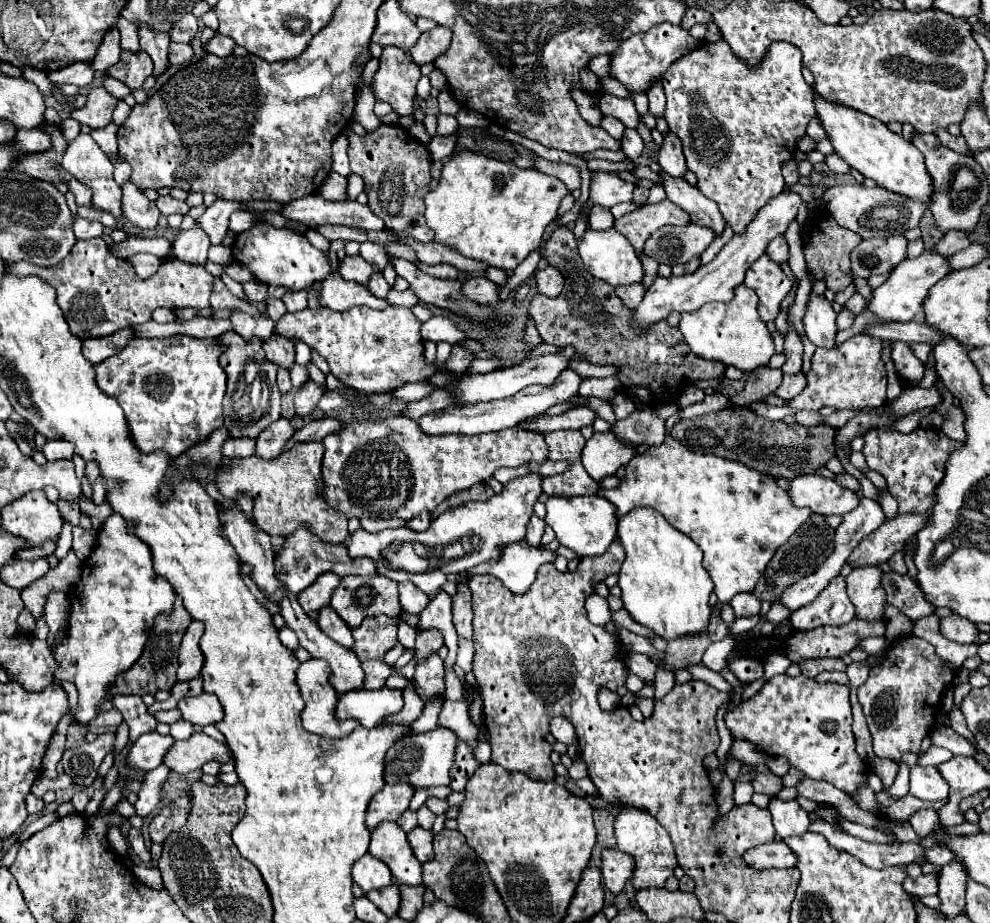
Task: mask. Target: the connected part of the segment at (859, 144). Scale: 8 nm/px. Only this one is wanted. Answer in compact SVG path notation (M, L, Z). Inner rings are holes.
M813 91L813 103L817 111L817 119L821 121L835 153L849 163L849 167L857 169L863 177L871 177L879 187L885 187L889 191L909 195L915 199L929 201L931 195L931 179L925 171L923 155L913 147L913 143L905 141L901 135L887 129L885 123L855 111L851 107L831 103L825 97L821 97L817 91Z

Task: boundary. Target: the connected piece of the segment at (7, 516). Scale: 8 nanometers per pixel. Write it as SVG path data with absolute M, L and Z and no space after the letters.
M29 491L1 509L1 525L9 533L27 539L29 547L35 547L45 539L57 539L63 521L57 505L43 491Z

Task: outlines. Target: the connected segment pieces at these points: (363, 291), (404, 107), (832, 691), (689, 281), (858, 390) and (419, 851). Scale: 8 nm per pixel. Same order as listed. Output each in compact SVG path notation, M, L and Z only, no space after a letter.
M339 273L329 275L329 279L319 283L319 307L327 307L331 311L345 311L353 305L371 307L371 309L385 309L389 307L387 299L373 297L365 285L355 281L341 279Z
M383 47L379 57L379 69L371 81L371 91L375 99L385 101L393 107L397 115L415 117L415 85L421 77L419 65L415 65L409 53L399 47Z
M775 675L733 711L727 711L725 725L733 739L749 741L767 755L785 757L791 767L811 779L823 779L845 793L865 785L865 761L855 751L851 731L849 687L839 683L817 683L815 679Z
M781 191L777 197L769 199L765 207L761 207L755 215L755 219L751 219L745 227L743 233L735 233L733 239L729 243L725 243L721 247L721 251L717 253L717 257L705 265L699 267L695 273L691 275L681 275L681 277L661 277L657 275L655 281L651 283L651 287L645 293L645 299L639 303L639 307L635 309L635 317L633 317L633 327L635 329L645 329L651 327L657 321L667 319L667 315L671 311L695 311L697 307L709 303L709 301L729 301L733 297L733 287L743 283L745 271L749 269L749 265L759 259L767 247L767 243L785 233L787 225L797 217L797 209L801 205L801 195L795 191Z
M855 335L841 343L835 349L825 351L825 348L817 347L811 359L811 371L807 375L807 387L797 395L795 399L789 401L785 407L771 409L769 403L757 401L751 403L749 407L769 419L769 421L779 421L785 415L793 415L799 409L809 409L817 411L819 407L833 407L833 409L869 409L869 407L879 407L886 401L887 375L885 375L885 365L881 361L881 347L883 343L879 339L867 337L867 335Z
M417 827L417 829L413 829L413 831L407 833L407 841L409 841L415 857L417 857L421 863L433 859L431 839L433 839L431 831L425 831L425 829L421 829L421 827Z

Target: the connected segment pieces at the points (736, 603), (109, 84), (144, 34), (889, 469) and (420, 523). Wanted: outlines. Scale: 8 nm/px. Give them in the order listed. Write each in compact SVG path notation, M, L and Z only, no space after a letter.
M741 593L731 599L731 607L733 607L735 617L751 617L759 613L761 603L751 593Z
M105 79L103 85L105 85L105 89L107 89L111 95L115 95L117 99L123 99L125 95L131 93L131 89L129 89L125 83L117 81L117 79Z
M137 23L139 27L139 45L143 51L149 53L149 57L155 63L155 71L153 75L161 75L169 61L167 61L167 47L169 47L169 35L165 33L155 33L151 27L147 27L145 23Z
M917 427L911 433L899 431L867 431L863 453L867 465L887 479L889 493L899 503L899 513L927 513L933 507L933 487L941 483L945 475L945 463L955 449L963 443L949 439L939 429Z
M419 515L419 517L413 517L405 523L407 529L413 529L413 531L425 531L429 527L429 515Z

